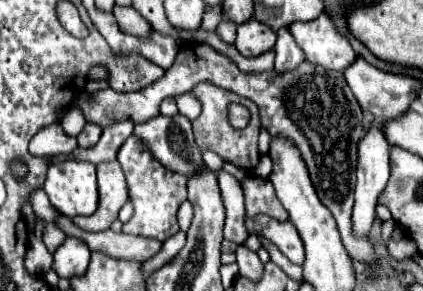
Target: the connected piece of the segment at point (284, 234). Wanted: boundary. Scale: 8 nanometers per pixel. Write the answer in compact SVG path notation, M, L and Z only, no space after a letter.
M246 217L246 225L250 233L256 233L260 237L266 237L270 243L274 243L292 263L302 265L304 263L304 245L296 229L292 227L290 221L276 221L272 217L264 219L264 225L260 219Z

